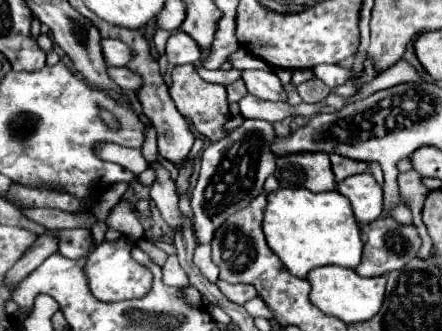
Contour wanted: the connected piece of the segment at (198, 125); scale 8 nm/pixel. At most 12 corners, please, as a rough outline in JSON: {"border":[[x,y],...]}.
{"border":[[175,66],[169,94],[211,142],[225,136],[225,86]]}

